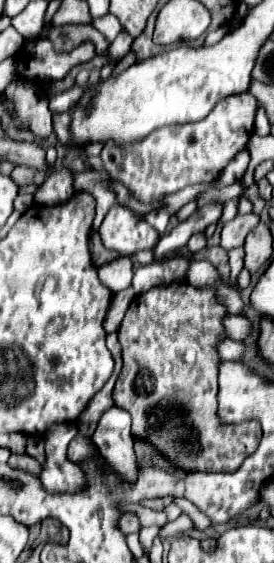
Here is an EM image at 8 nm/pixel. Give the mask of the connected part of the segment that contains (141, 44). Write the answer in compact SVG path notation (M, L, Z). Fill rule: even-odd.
M148 18L148 24L144 28L144 32L134 40L132 50L138 54L138 58L150 58L150 54L154 54L154 44L152 44L152 30L154 30L154 18Z

